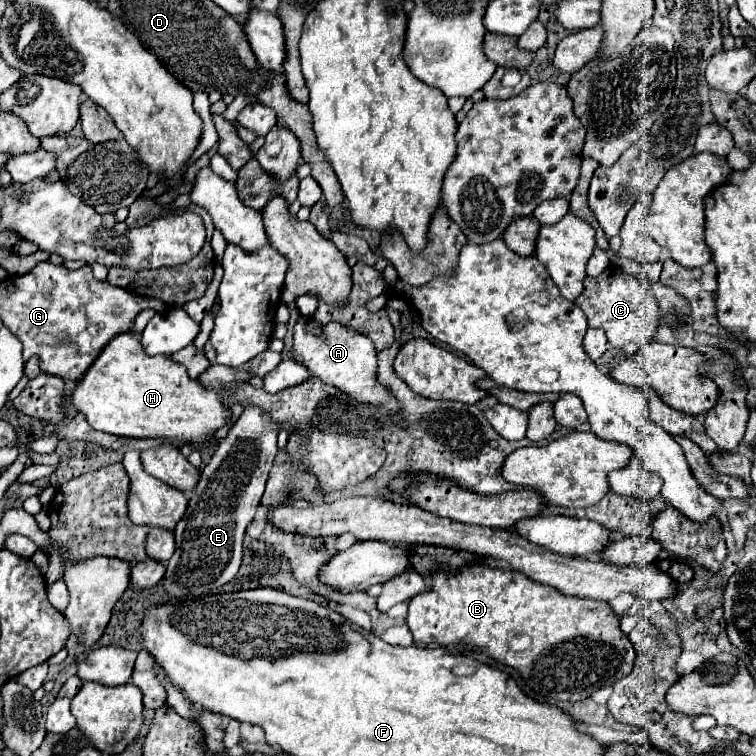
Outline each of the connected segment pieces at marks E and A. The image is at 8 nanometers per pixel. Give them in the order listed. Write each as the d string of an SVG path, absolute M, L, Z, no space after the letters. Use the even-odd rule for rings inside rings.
M256 406L244 408L240 418L230 426L226 438L220 440L212 460L202 470L188 510L174 528L176 550L164 564L164 590L168 596L204 596L214 594L220 586L236 578L242 562L242 540L246 526L252 522L256 508L272 468L278 424Z
M300 314L298 324L294 324L292 330L292 342L294 342L292 348L312 376L318 376L322 382L340 388L342 392L354 396L356 400L382 406L384 414L398 410L398 402L390 396L390 392L384 386L376 382L376 350L368 338L356 334L356 330L348 330L346 326L340 326L338 322L330 322L324 328L310 326L310 320L308 324L302 322L304 316Z

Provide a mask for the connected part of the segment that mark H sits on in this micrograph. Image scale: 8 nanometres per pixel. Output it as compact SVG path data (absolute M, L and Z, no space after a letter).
M132 332L116 334L104 350L98 354L96 362L84 372L84 378L74 384L72 396L70 396L70 406L76 412L82 412L88 420L88 424L94 430L116 434L116 436L130 436L130 438L176 438L182 442L192 442L196 448L200 444L210 442L212 434L228 424L228 412L212 390L202 388L196 380L190 380L186 374L186 368L172 362L168 356L148 356L142 346L140 338L134 336Z

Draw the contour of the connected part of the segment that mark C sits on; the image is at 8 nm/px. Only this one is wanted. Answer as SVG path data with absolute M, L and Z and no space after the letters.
M610 264L598 278L586 276L582 294L574 300L584 310L590 328L602 328L612 348L622 348L628 342L652 340L658 328L658 302L650 288L644 288L636 276L622 272L622 268Z

